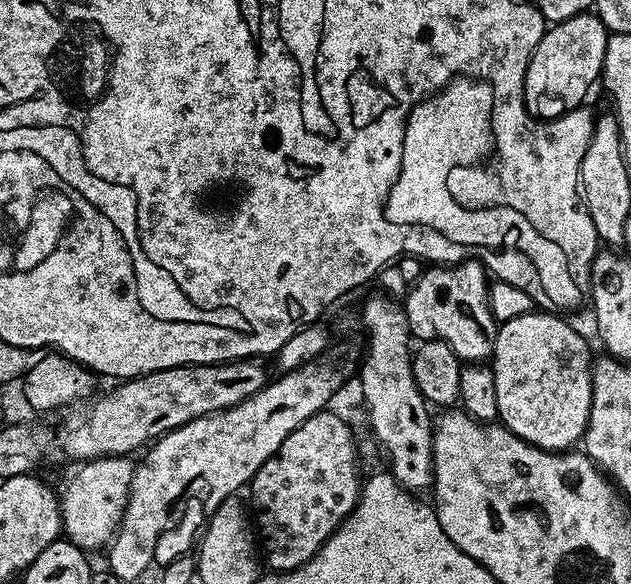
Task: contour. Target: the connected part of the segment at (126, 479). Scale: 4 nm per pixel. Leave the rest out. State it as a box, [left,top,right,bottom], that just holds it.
[60,455,135,550]

